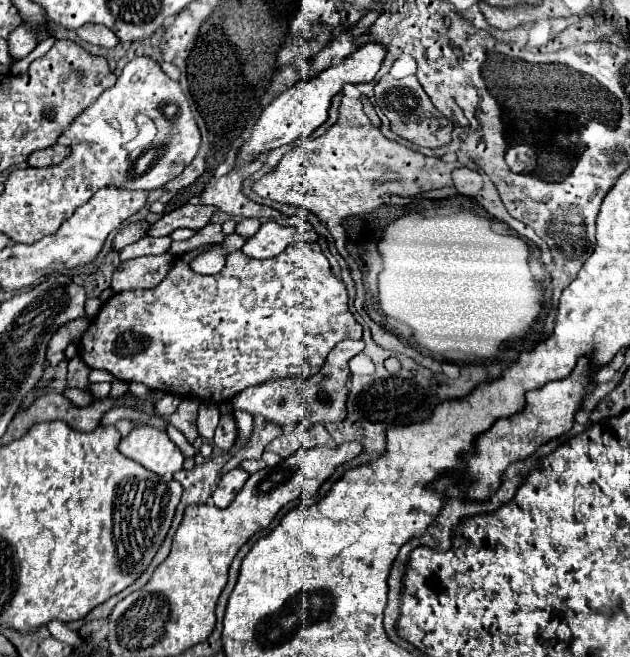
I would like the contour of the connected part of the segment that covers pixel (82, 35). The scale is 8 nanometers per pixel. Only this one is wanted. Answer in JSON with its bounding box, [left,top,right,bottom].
[76,24,118,48]

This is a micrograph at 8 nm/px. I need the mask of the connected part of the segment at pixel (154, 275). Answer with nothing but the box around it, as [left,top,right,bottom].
[112,254,172,292]

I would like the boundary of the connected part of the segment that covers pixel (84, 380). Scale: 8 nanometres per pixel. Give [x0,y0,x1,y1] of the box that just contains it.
[66,356,90,388]

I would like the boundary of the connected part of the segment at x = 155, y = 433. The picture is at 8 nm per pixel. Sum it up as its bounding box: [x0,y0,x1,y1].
[118,426,184,474]

